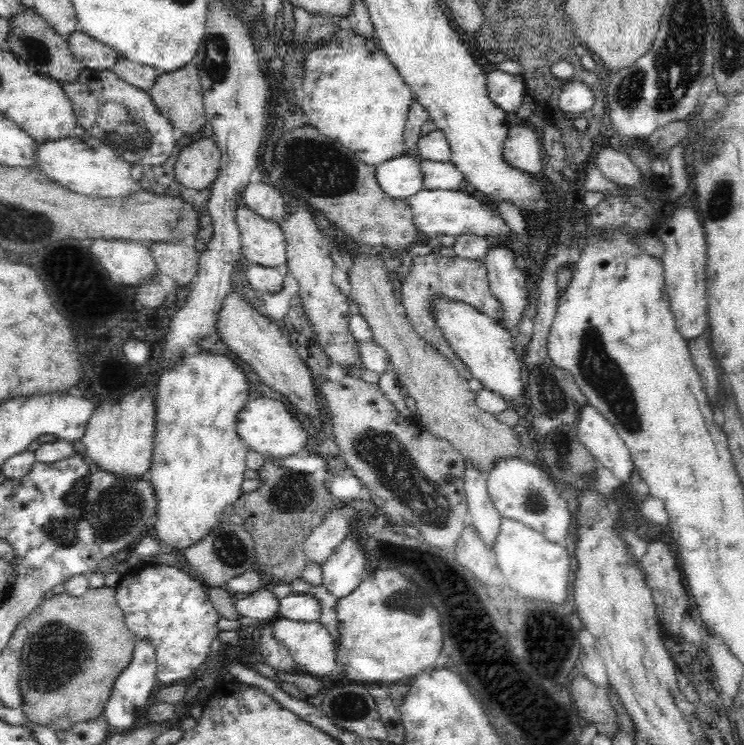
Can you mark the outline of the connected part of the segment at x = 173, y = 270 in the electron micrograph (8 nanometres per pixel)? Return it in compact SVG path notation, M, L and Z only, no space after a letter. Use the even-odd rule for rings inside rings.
M180 242L180 244L152 244L150 251L158 272L166 274L174 280L183 290L183 286L190 284L198 274L198 262L200 252L192 242Z

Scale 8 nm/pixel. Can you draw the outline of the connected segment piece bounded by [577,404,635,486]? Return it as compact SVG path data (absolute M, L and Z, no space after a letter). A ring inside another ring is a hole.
M586 404L580 412L577 424L578 437L592 458L600 462L600 466L608 468L612 476L618 478L619 484L630 486L630 478L635 471L634 461L629 448L620 439L610 421L592 405Z

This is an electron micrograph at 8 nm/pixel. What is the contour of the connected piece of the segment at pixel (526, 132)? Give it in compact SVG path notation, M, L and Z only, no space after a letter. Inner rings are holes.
M519 124L508 129L501 146L501 157L514 170L540 176L544 168L541 135L528 125Z

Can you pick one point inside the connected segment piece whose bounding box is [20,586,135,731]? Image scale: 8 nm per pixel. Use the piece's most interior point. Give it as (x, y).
(96, 615)

